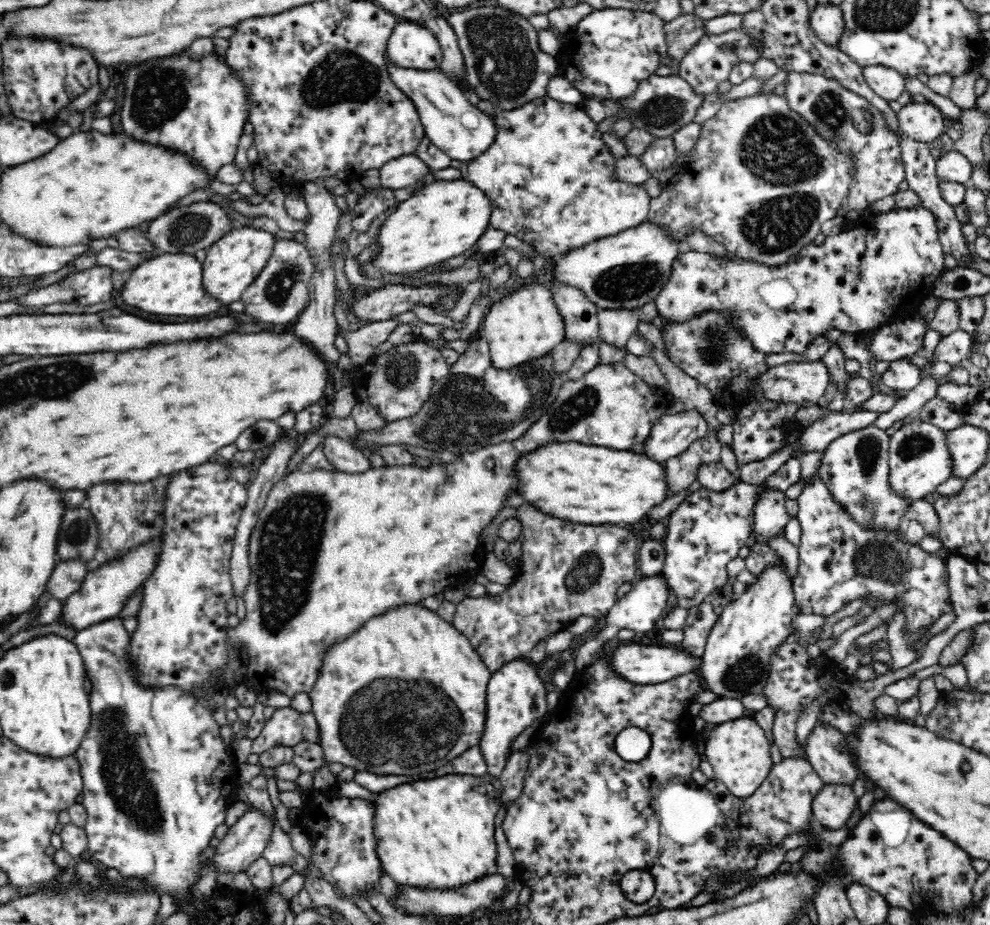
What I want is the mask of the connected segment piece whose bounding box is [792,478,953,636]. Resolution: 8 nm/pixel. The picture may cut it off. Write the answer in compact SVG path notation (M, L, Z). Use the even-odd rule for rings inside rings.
M816 478L816 480L808 481L805 484L804 488L802 488L801 494L797 497L797 503L799 504L797 518L801 525L801 536L800 543L798 545L799 552L799 566L797 576L793 580L793 593L795 594L795 605L801 607L801 613L795 613L797 615L801 614L818 614L819 616L829 617L842 609L848 602L858 598L859 596L864 597L864 603L870 599L874 602L874 608L882 605L884 602L898 601L897 604L900 608L897 610L898 612L903 612L904 616L904 626L902 626L902 630L907 627L909 629L908 636L922 628L924 626L932 626L944 613L947 607L953 607L952 602L949 600L949 585L948 582L948 572L946 560L942 558L938 558L934 556L934 554L926 553L920 545L907 543L907 541L903 541L899 536L900 532L898 530L867 530L867 528L863 528L863 526L859 526L857 522L853 521L853 518L849 516L845 510L839 506L839 504L834 500L832 493L828 490L828 487L824 484L824 481Z

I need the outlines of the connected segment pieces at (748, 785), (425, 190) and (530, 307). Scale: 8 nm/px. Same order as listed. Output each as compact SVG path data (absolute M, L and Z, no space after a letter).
M740 717L717 724L704 741L708 762L713 766L715 778L726 785L738 798L748 798L766 780L773 767L770 744L766 732L751 717Z
M466 179L434 181L420 185L414 194L389 211L375 228L380 250L372 264L382 272L403 274L435 266L475 248L490 222L490 199Z
M537 279L495 302L482 320L479 337L483 337L488 342L494 369L506 370L506 368L512 369L514 366L530 362L530 360L538 360L538 358L552 353L554 348L565 340L565 324L550 289Z

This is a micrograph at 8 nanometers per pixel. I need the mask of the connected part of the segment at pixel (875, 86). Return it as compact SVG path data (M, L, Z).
M882 65L863 67L863 75L868 86L886 101L897 100L905 90L905 78L894 69Z

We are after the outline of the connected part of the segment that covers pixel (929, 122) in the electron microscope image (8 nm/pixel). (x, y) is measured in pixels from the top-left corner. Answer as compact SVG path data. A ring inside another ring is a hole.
M931 102L904 105L897 119L902 134L918 142L930 142L947 130L941 110Z

